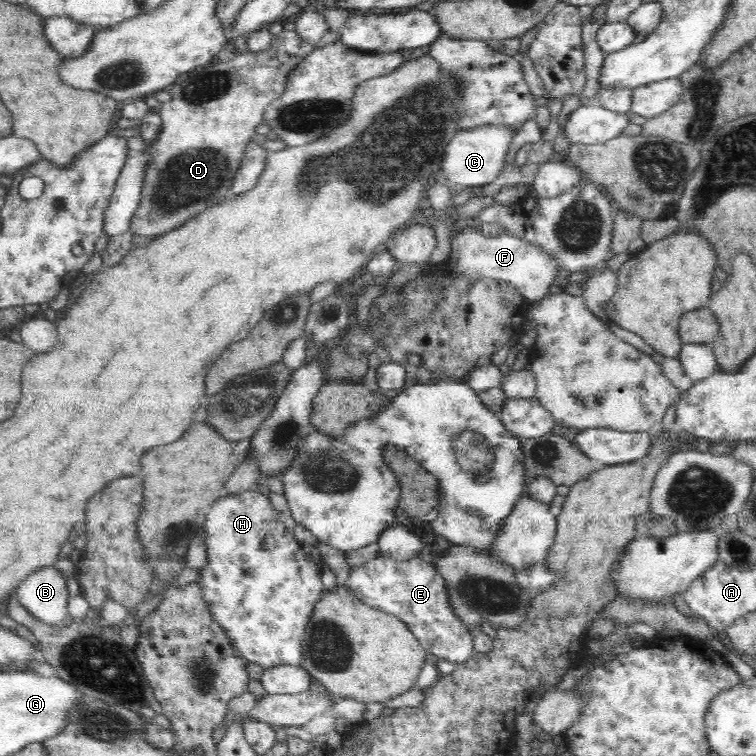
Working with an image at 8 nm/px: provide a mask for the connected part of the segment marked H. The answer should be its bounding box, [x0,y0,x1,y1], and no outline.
[201,490,324,670]

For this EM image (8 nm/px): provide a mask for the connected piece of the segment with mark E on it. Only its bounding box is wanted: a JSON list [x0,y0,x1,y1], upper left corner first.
[347,555,474,664]

